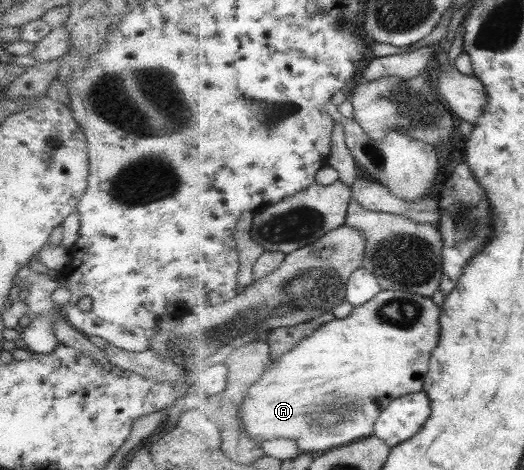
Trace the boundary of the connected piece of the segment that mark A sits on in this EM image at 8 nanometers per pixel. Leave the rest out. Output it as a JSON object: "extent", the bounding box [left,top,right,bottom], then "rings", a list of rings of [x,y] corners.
{"extent":[241,290,443,454],"rings":[[[383,290],[379,295],[366,305],[356,307],[355,313],[346,319],[336,319],[328,323],[319,331],[302,341],[292,352],[286,353],[280,357],[280,360],[273,360],[270,364],[270,369],[266,374],[262,375],[260,381],[252,387],[250,394],[246,396],[246,401],[242,404],[241,419],[243,420],[243,427],[250,437],[254,437],[259,443],[264,441],[276,441],[276,439],[294,439],[298,441],[300,449],[304,453],[317,453],[323,454],[347,446],[350,443],[355,443],[358,440],[366,439],[375,435],[376,425],[379,424],[380,417],[391,406],[391,403],[411,393],[418,393],[425,391],[425,383],[428,380],[428,374],[431,371],[431,365],[436,349],[439,349],[443,325],[443,307],[438,307],[430,297],[419,295],[414,292],[402,292],[395,290]]]}

